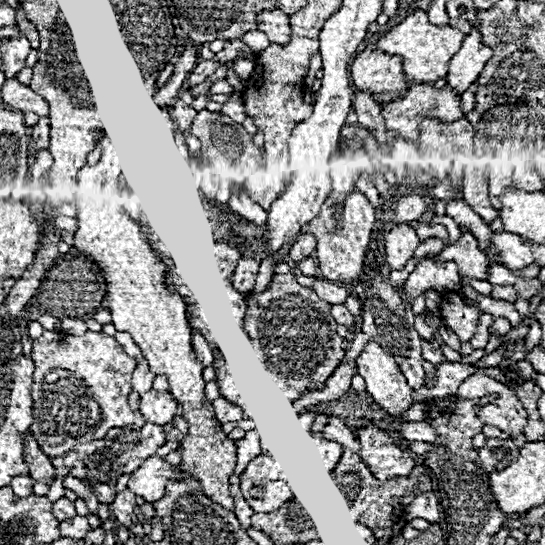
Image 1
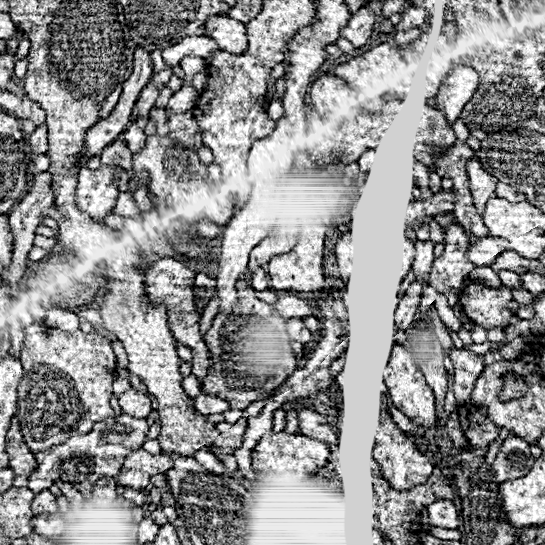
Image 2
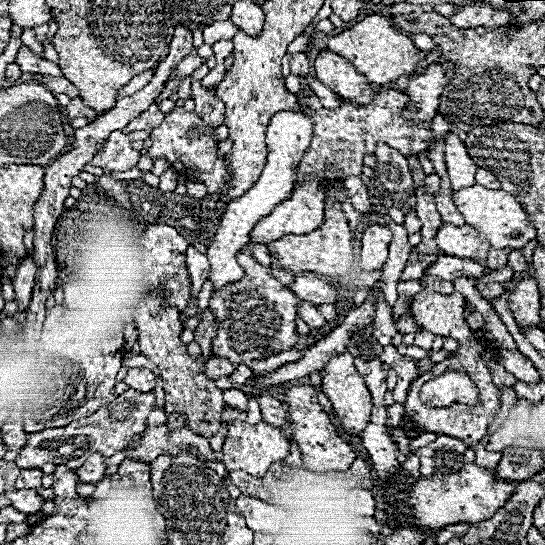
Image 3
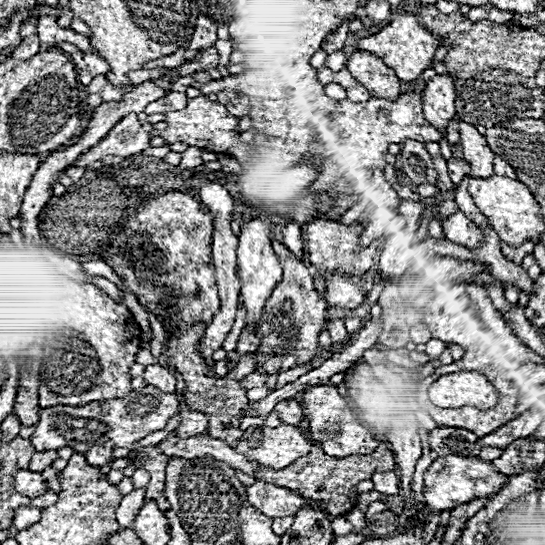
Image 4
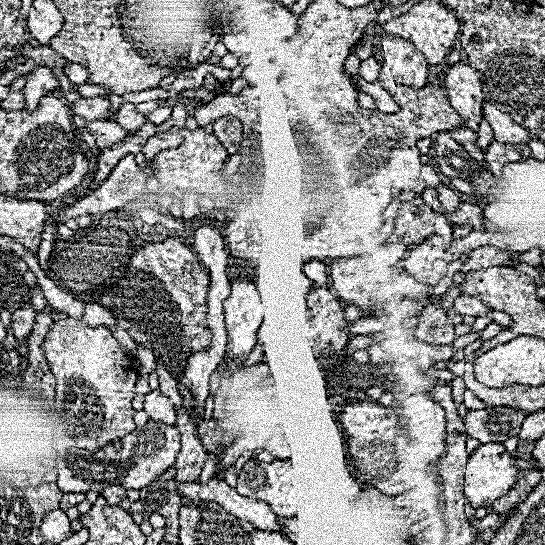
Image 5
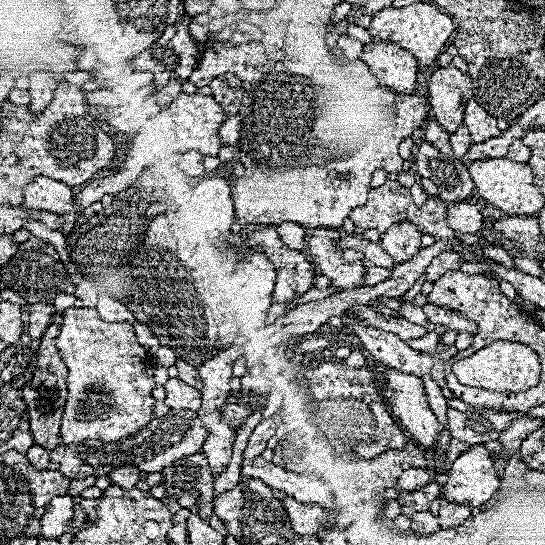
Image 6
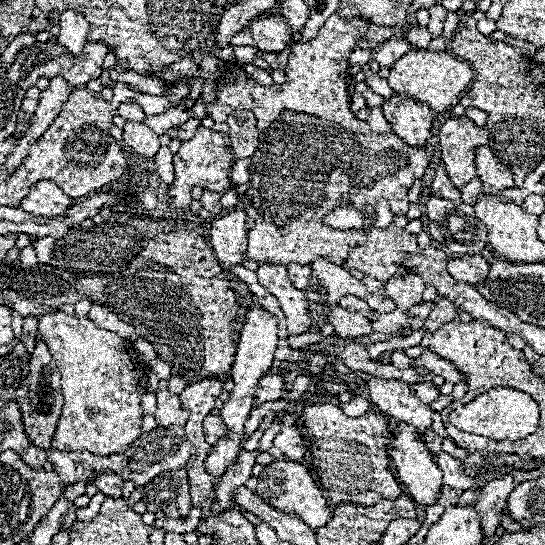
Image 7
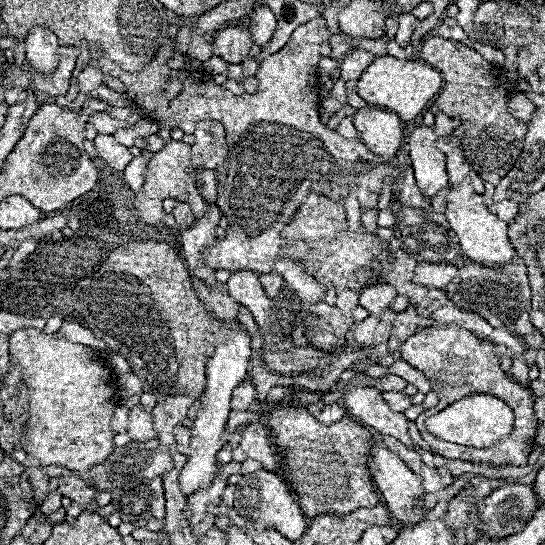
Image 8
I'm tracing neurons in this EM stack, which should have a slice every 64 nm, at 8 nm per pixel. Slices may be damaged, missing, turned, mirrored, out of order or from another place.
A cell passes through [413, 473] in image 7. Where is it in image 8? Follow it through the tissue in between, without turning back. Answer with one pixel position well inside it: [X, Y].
[403, 491]

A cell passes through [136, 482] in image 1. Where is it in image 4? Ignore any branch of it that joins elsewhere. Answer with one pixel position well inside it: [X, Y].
[202, 446]

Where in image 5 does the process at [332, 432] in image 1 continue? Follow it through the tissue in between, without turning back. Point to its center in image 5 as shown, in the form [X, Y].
[281, 444]

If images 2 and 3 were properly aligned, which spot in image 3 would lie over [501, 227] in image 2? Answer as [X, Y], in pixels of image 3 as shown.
[477, 215]

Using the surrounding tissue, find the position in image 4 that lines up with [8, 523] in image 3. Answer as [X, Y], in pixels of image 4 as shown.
[18, 510]

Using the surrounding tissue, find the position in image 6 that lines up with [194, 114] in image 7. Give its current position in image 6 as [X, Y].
[173, 80]

